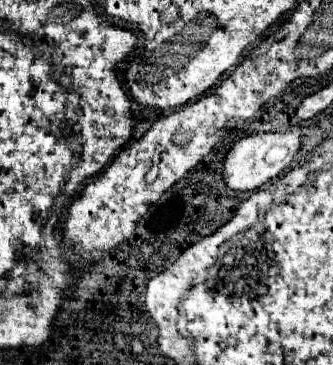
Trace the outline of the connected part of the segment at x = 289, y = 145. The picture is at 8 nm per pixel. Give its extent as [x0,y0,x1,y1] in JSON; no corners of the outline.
[224,124,304,192]

